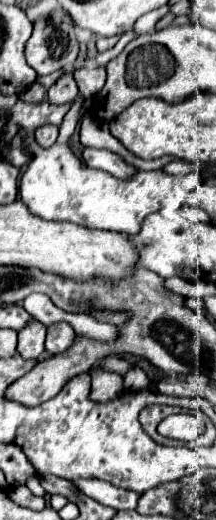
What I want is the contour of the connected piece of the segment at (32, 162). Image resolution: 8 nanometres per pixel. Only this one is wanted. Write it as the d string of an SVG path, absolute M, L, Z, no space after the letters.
M82 95L76 97L72 109L66 113L60 125L60 137L56 145L40 151L40 145L32 141L32 135L24 139L24 149L28 151L26 171L20 179L20 199L24 205L42 219L48 221L70 221L88 229L116 231L116 233L138 233L140 223L146 215L158 211L158 181L160 181L160 203L174 183L174 175L156 171L138 171L130 179L118 179L100 169L84 167L84 163L72 153L68 141L74 133L80 117Z

